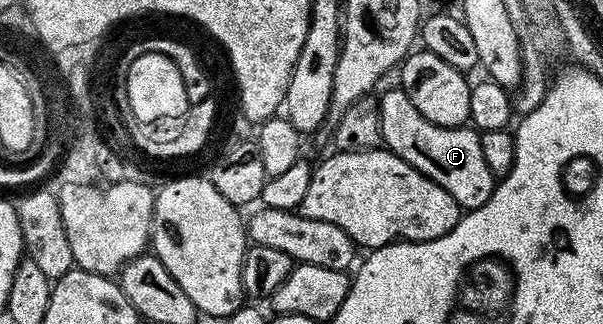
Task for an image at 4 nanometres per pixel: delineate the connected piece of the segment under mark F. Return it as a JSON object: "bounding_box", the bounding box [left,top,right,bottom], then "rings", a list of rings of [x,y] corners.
{"bounding_box":[378,86,496,210],"rings":[[[398,86],[380,96],[378,109],[383,145],[404,158],[404,162],[432,178],[432,182],[448,190],[448,194],[456,198],[463,210],[484,206],[488,198],[492,198],[496,177],[492,170],[488,170],[488,162],[484,162],[484,154],[480,151],[480,135],[473,127],[441,128],[428,122],[428,118],[424,118],[424,114],[412,106],[412,102]]]}

